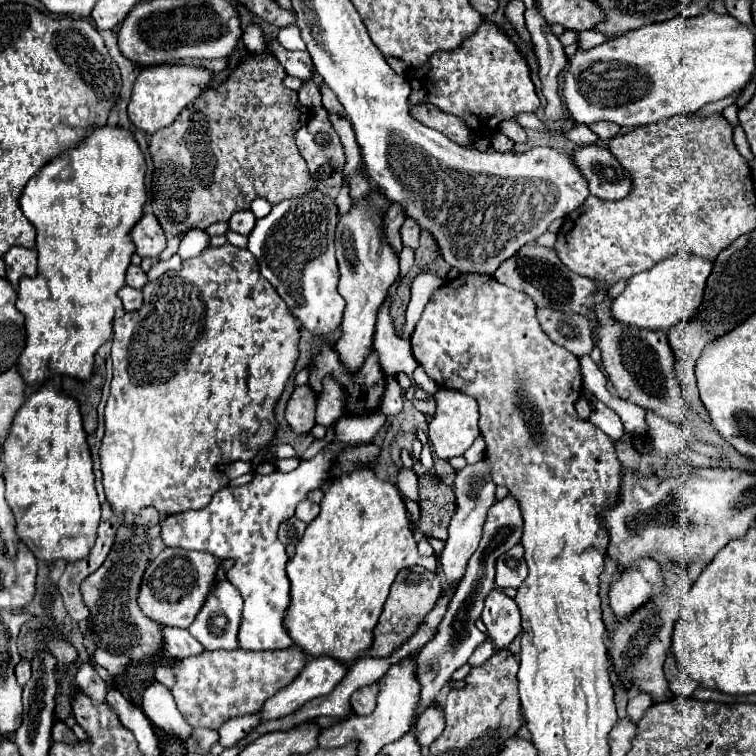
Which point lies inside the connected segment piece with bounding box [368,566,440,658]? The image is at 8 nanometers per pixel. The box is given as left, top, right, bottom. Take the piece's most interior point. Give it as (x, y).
(415, 591)

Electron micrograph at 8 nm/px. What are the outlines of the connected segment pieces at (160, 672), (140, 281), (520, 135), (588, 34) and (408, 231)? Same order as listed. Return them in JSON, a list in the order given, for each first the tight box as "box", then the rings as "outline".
[{"box":[156,666,174,688],"outline":[[[160,666],[156,668],[156,680],[160,682],[160,684],[164,684],[164,686],[168,686],[168,688],[172,688],[174,686],[174,672],[172,672],[171,667]]]},{"box":[126,264,148,288],"outline":[[[130,264],[128,272],[126,272],[126,284],[132,286],[132,288],[142,288],[146,282],[148,282],[148,280],[146,280],[146,274],[142,272],[142,268]]]},{"box":[500,120,526,142],"outline":[[[504,120],[504,122],[500,124],[500,132],[506,134],[508,138],[512,138],[514,142],[526,142],[526,132],[524,132],[524,128],[522,128],[518,122],[514,122],[514,120]]]},{"box":[578,30,606,50],"outline":[[[584,30],[578,34],[578,50],[582,50],[582,46],[598,46],[600,42],[604,42],[606,38],[600,34],[600,32],[594,32],[594,30]]]},{"box":[400,218,422,250],"outline":[[[406,218],[404,224],[402,224],[402,230],[400,230],[400,234],[402,234],[402,244],[416,250],[420,232],[422,232],[422,228],[418,226],[418,222],[416,222],[414,218]]]}]

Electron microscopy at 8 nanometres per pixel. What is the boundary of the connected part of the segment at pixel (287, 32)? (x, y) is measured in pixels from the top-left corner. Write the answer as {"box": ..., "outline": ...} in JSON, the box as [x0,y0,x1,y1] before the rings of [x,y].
{"box":[278,24,306,50],"outline":[[[296,24],[280,28],[278,40],[280,40],[280,44],[282,44],[284,48],[288,48],[288,50],[306,50],[306,44],[304,44],[304,40],[302,40],[302,36],[300,36],[300,28],[298,28]]]}

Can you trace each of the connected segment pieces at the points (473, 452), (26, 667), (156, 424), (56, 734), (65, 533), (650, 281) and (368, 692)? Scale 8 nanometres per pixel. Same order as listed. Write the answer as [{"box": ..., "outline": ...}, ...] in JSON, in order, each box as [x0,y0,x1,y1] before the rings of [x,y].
[{"box":[464,436,484,464],"outline":[[[478,436],[478,440],[464,454],[464,458],[466,458],[466,464],[476,464],[480,458],[484,458],[484,440],[482,440],[482,436]]]},{"box":[16,658,30,686],"outline":[[[24,658],[24,660],[20,660],[18,662],[18,666],[16,666],[16,676],[18,676],[18,684],[20,686],[24,686],[26,682],[28,682],[28,678],[30,678],[30,660],[28,658]]]},{"box":[100,244,300,516],"outline":[[[224,244],[220,248],[206,248],[200,256],[192,260],[184,260],[182,270],[170,270],[154,282],[148,282],[144,288],[144,304],[136,312],[126,312],[112,322],[114,342],[112,342],[112,362],[114,362],[114,378],[106,404],[106,434],[100,444],[100,470],[102,484],[108,502],[114,512],[132,512],[138,514],[144,506],[154,506],[162,516],[178,514],[186,510],[200,510],[212,500],[212,494],[228,484],[228,478],[218,470],[220,464],[228,464],[234,460],[252,460],[260,448],[264,448],[278,428],[274,418],[274,406],[294,372],[298,360],[298,340],[300,340],[300,324],[290,314],[286,302],[280,294],[260,276],[256,258],[246,248],[236,248],[232,244]]]},{"box":[52,722,76,742],"outline":[[[54,722],[54,728],[52,728],[52,740],[54,742],[76,742],[76,736],[74,732],[64,724],[64,722]]]},{"box":[4,382,100,564],"outline":[[[46,382],[42,388],[32,392],[16,414],[4,442],[4,464],[6,502],[16,518],[16,534],[32,550],[32,554],[48,564],[56,560],[76,562],[88,558],[100,524],[100,500],[94,488],[92,456],[86,444],[82,416],[74,398],[58,392],[52,382]]]},{"box":[612,252,712,330],"outline":[[[678,252],[676,256],[668,256],[668,260],[660,260],[650,270],[640,272],[628,280],[626,290],[614,300],[612,312],[616,320],[628,326],[652,328],[652,330],[668,330],[672,324],[692,316],[702,302],[702,292],[706,278],[710,276],[712,262],[708,258]]]},{"box":[352,684,378,714],"outline":[[[372,684],[372,686],[364,686],[360,690],[356,690],[352,694],[352,710],[356,714],[372,714],[374,708],[376,708],[376,692],[378,692],[378,686]]]}]

